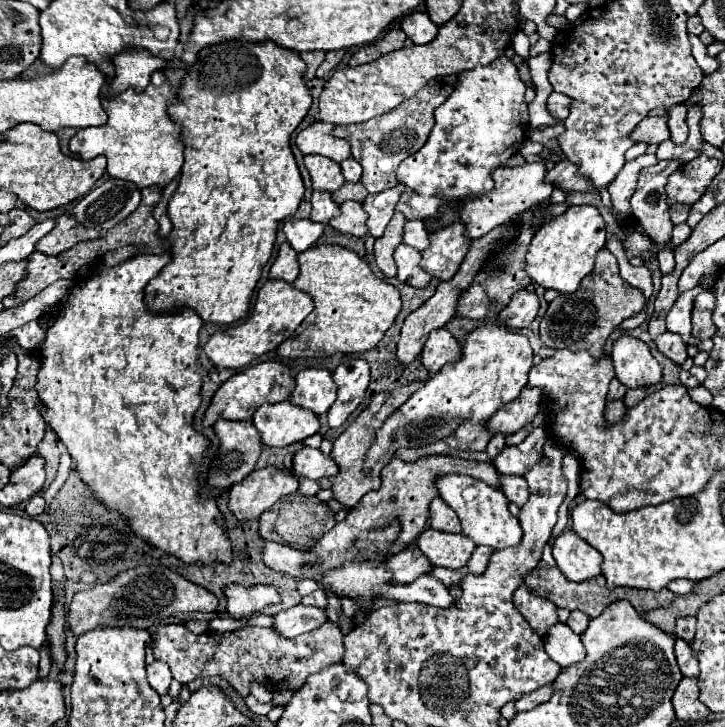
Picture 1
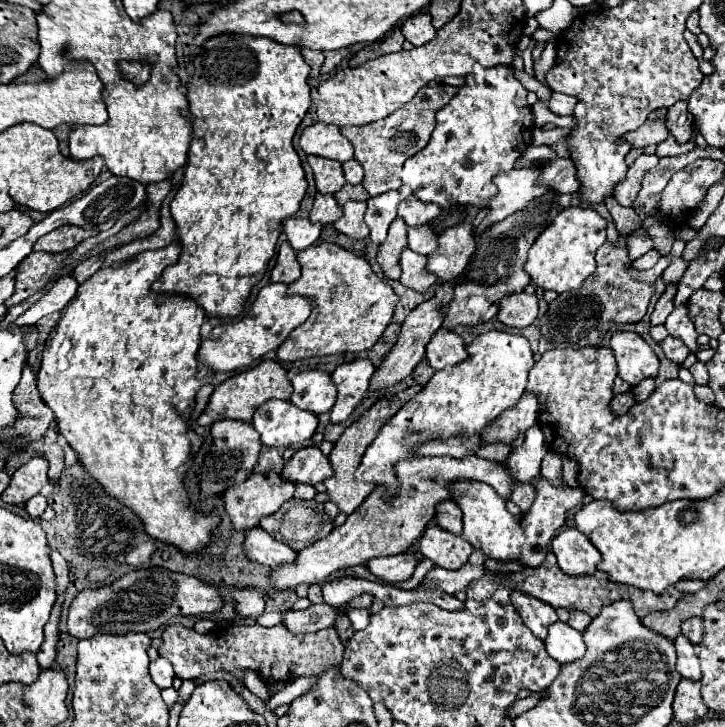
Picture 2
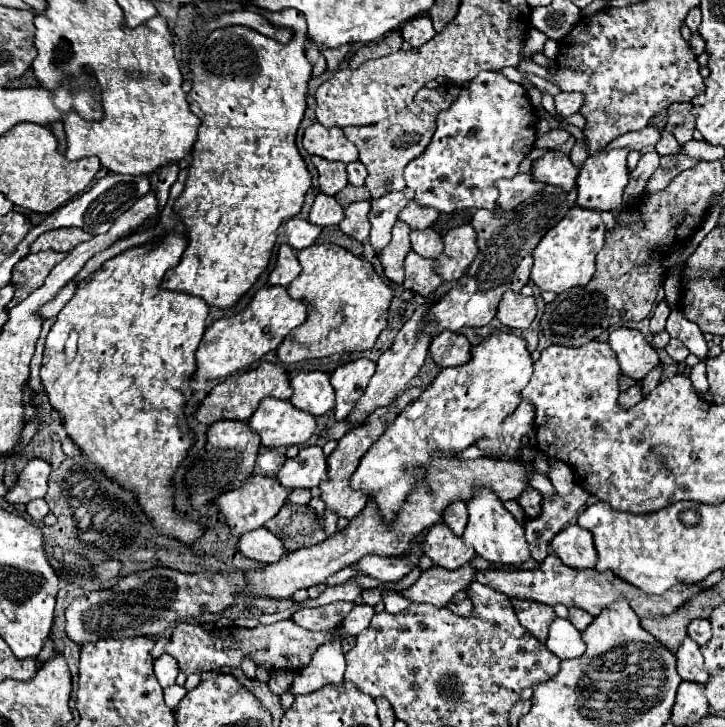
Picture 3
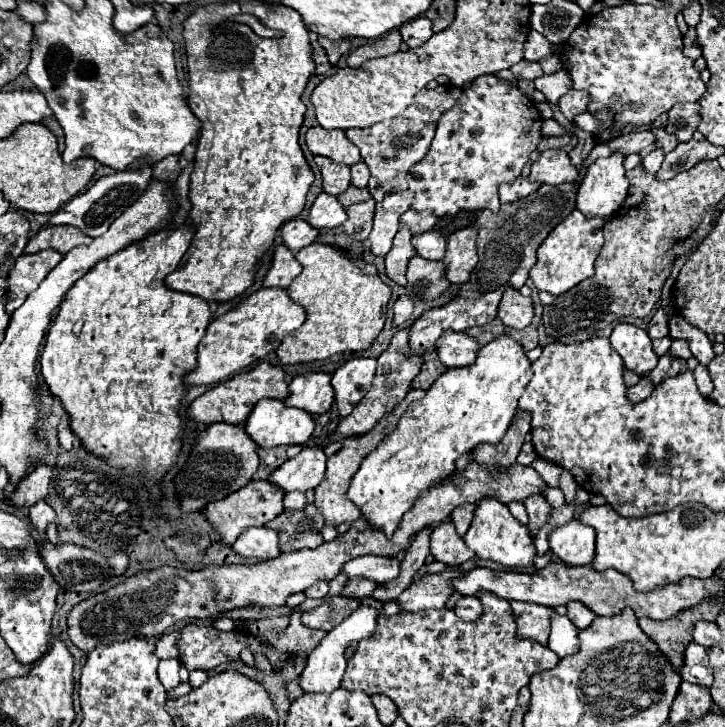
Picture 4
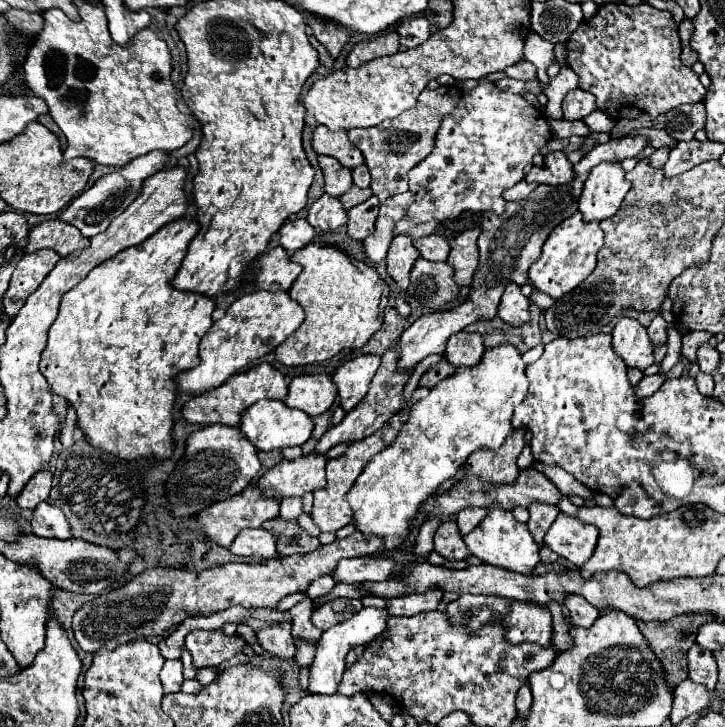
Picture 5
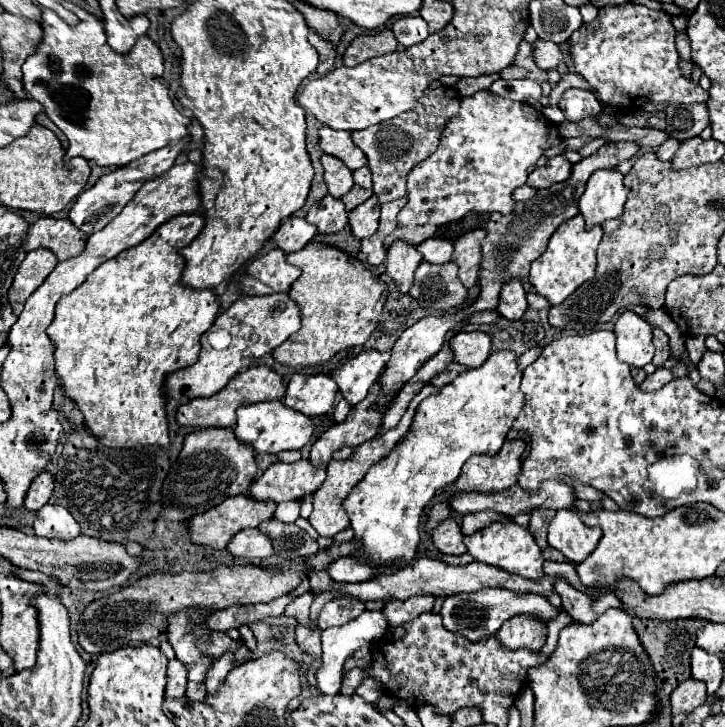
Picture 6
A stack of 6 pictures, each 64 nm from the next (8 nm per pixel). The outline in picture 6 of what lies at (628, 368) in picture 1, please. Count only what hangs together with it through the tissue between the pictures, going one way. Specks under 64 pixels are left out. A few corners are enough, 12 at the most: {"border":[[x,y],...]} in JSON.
{"border":[[634,312],[616,326],[616,354],[644,368],[652,362],[652,326]]}

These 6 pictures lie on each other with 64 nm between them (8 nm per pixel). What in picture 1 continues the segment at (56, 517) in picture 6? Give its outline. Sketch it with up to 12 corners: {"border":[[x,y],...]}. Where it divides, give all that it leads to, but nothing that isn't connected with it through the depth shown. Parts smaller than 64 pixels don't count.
{"border":[[32,496],[26,504],[28,516],[38,516],[44,512],[44,498]]}

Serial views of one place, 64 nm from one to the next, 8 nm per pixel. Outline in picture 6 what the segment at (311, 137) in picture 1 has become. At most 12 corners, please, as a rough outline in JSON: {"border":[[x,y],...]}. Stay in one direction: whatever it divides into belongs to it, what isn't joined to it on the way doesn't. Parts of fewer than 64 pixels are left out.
{"border":[[318,130],[324,154],[340,158],[350,170],[366,164],[350,132]]}

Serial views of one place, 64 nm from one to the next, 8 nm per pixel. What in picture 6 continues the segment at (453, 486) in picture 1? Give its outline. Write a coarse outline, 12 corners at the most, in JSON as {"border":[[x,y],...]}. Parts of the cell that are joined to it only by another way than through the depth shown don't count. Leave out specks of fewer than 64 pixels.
{"border":[[492,522],[464,536],[476,562],[530,580],[544,574],[528,528]]}

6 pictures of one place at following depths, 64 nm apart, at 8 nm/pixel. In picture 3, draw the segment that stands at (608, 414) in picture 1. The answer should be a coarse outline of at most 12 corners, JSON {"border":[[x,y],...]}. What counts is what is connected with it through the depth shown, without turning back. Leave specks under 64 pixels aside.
{"border":[[640,386],[620,394],[620,408],[638,404],[644,396]]}

